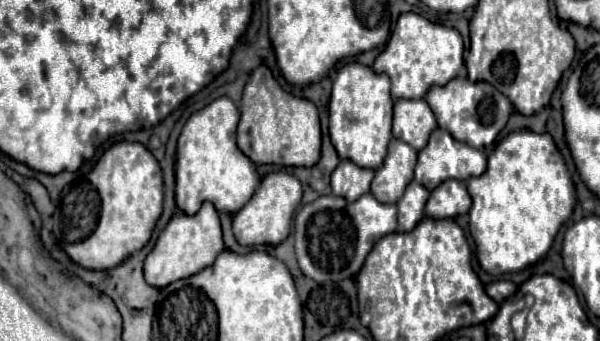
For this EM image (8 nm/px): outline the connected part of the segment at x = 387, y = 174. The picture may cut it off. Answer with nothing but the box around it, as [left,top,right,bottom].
[371,139,417,203]

